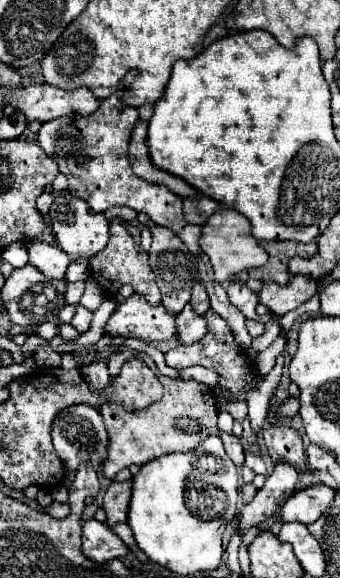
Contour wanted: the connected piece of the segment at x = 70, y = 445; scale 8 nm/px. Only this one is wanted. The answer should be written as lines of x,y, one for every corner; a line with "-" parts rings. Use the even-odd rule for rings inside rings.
73,404
69,408
63,408
63,412
59,412
53,420
51,438
67,470
77,470
77,466
87,460
91,460
93,468
99,468
103,458
107,456
107,432
103,426
103,418
97,408
87,404

